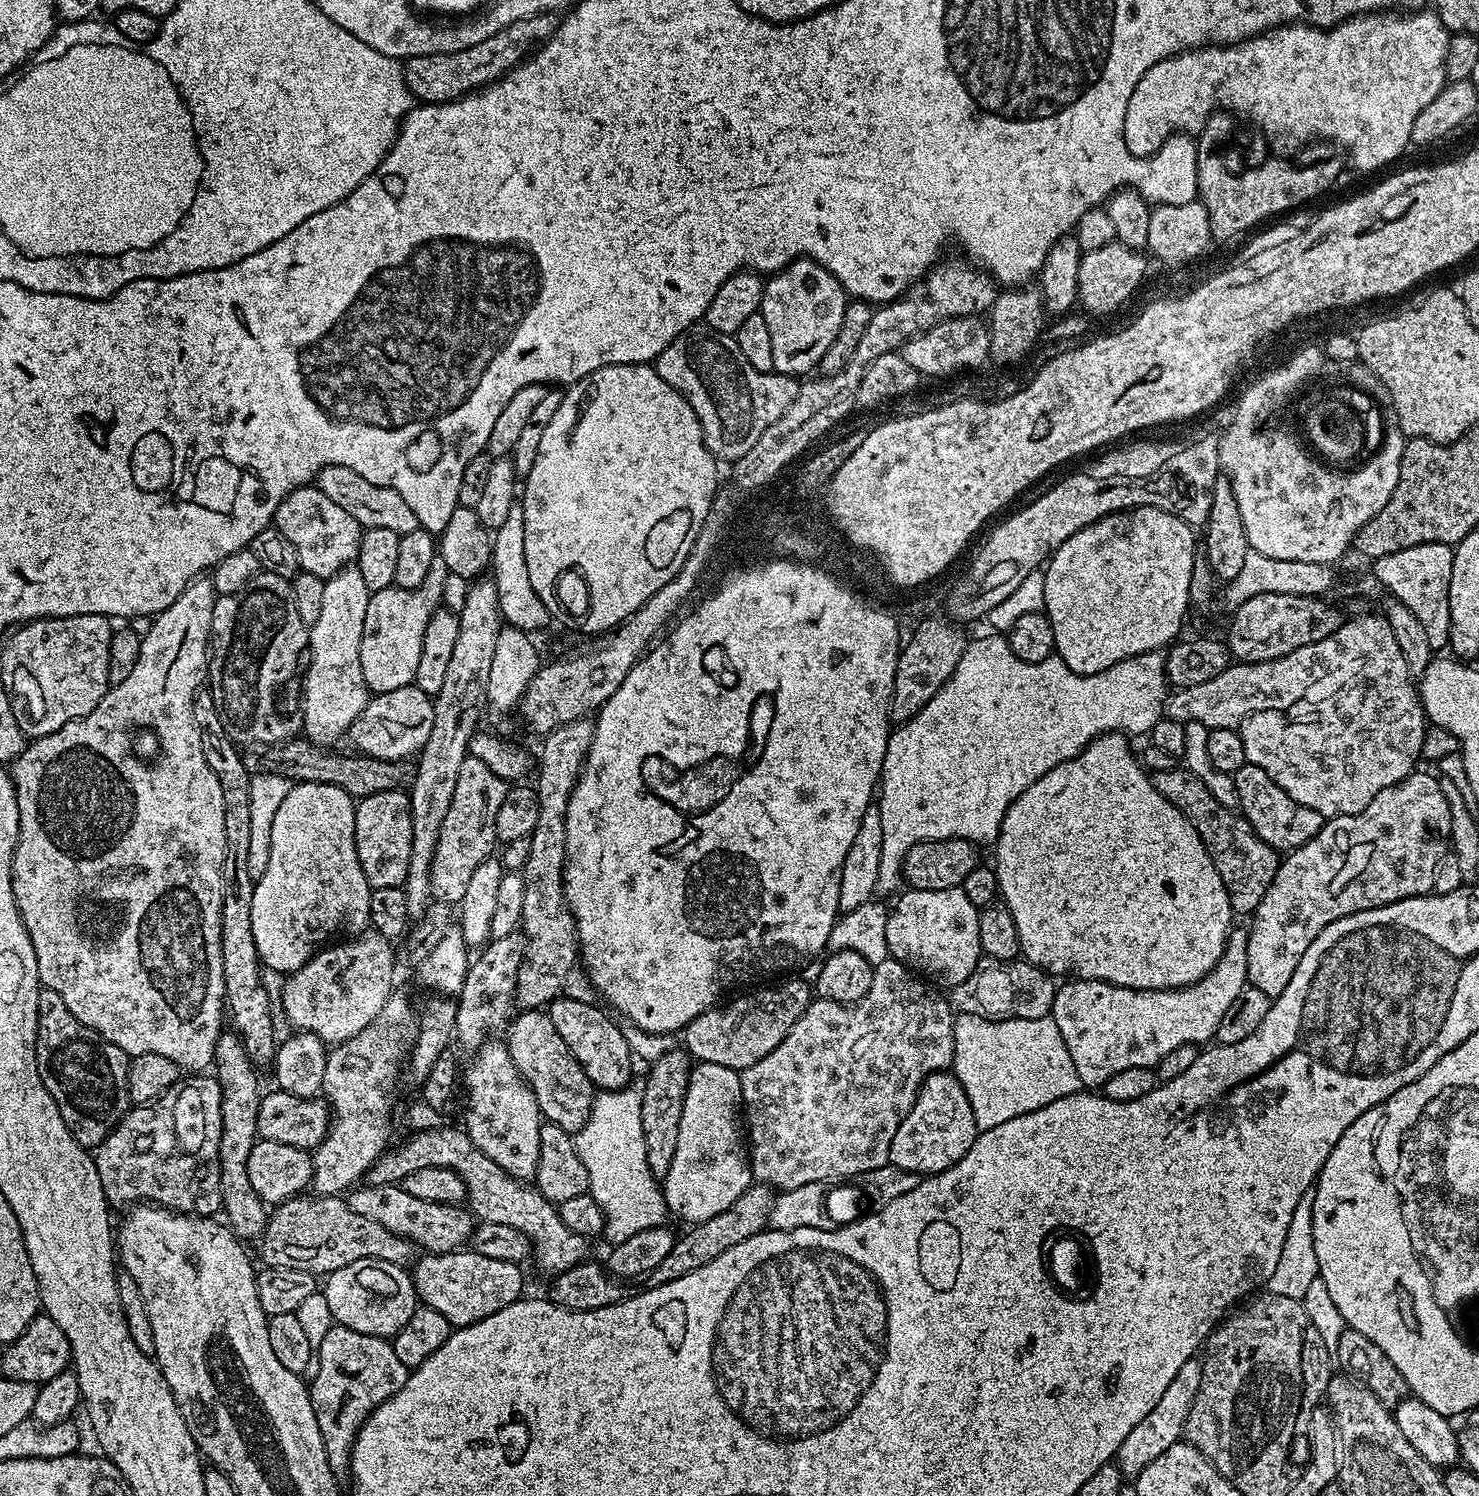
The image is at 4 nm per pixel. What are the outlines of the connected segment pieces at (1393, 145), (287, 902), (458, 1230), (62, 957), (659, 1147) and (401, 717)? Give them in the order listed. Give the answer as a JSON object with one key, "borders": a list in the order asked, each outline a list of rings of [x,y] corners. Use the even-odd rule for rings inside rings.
{"borders":[[[[1388,10],[1383,14],[1365,14],[1354,16],[1351,20],[1344,20],[1334,28],[1313,28],[1311,24],[1285,24],[1279,28],[1273,28],[1271,32],[1265,32],[1262,36],[1251,36],[1249,40],[1241,40],[1238,44],[1226,44],[1223,46],[1205,46],[1202,48],[1189,48],[1187,52],[1179,52],[1176,56],[1167,56],[1162,62],[1150,66],[1146,74],[1134,86],[1134,94],[1130,94],[1130,102],[1126,106],[1126,118],[1124,119],[1124,141],[1135,156],[1154,156],[1163,144],[1177,134],[1192,134],[1204,127],[1208,117],[1217,110],[1227,110],[1233,114],[1240,112],[1252,112],[1252,120],[1272,140],[1280,140],[1284,148],[1296,148],[1299,144],[1308,144],[1311,140],[1333,140],[1341,144],[1348,151],[1352,164],[1360,172],[1376,172],[1387,164],[1392,164],[1404,152],[1404,147],[1412,144],[1412,131],[1414,130],[1414,118],[1438,98],[1438,94],[1444,88],[1446,77],[1446,50],[1448,49],[1448,37],[1450,33],[1446,26],[1438,18],[1434,10],[1408,10],[1403,14]]],[[[293,783],[290,794],[286,794],[282,806],[278,806],[278,815],[274,818],[274,826],[270,829],[270,862],[266,862],[266,870],[262,878],[254,886],[254,902],[250,902],[250,930],[254,930],[254,946],[260,955],[260,963],[272,972],[291,974],[298,971],[317,952],[318,946],[324,946],[333,938],[355,938],[370,928],[370,894],[372,889],[366,882],[366,874],[362,874],[362,862],[358,862],[358,850],[354,838],[354,818],[357,801],[346,790],[333,784]]],[[[364,1182],[353,1187],[347,1193],[346,1199],[354,1214],[386,1226],[386,1230],[411,1240],[413,1245],[420,1247],[421,1244],[424,1247],[423,1251],[428,1254],[463,1249],[469,1243],[474,1227],[474,1217],[467,1207],[422,1202],[422,1198],[414,1198],[406,1194],[406,1190],[400,1184]]],[[[207,575],[198,576],[188,583],[186,590],[182,590],[182,594],[178,594],[178,598],[174,598],[174,602],[170,602],[170,606],[166,606],[166,610],[159,612],[151,621],[150,634],[143,636],[140,641],[138,663],[135,664],[133,672],[130,673],[130,678],[126,678],[126,682],[111,685],[110,690],[98,702],[98,706],[94,706],[94,710],[90,710],[90,714],[86,714],[80,720],[66,722],[66,726],[54,730],[54,734],[33,739],[10,768],[12,780],[16,783],[18,818],[20,819],[20,837],[16,843],[14,858],[12,859],[12,889],[14,890],[16,905],[20,911],[20,917],[30,934],[30,942],[34,942],[34,954],[38,958],[38,974],[40,975],[41,985],[58,993],[62,998],[62,1002],[66,1002],[66,1010],[70,1010],[70,1014],[74,1014],[74,1018],[78,1018],[78,1022],[90,1026],[102,1038],[114,1042],[114,1046],[118,1046],[128,1053],[129,1057],[137,1056],[143,1052],[162,1054],[162,1058],[170,1058],[170,1062],[174,1062],[188,1074],[203,1073],[207,1069],[204,1067],[207,1064],[209,1067],[213,1063],[214,1046],[218,1042],[222,1031],[220,1023],[226,1020],[224,971],[222,970],[222,870],[226,862],[226,810],[222,807],[222,786],[218,783],[218,777],[214,775],[214,770],[210,770],[210,762],[206,762],[206,754],[202,754],[200,728],[194,722],[194,710],[192,709],[194,698],[205,687],[208,678],[212,615],[214,614],[217,595],[216,587],[212,585],[212,581]]],[[[683,1047],[671,1048],[662,1058],[651,1061],[648,1077],[642,1083],[642,1138],[646,1138],[646,1162],[650,1162],[650,1170],[657,1178],[663,1178],[670,1170],[670,1162],[674,1162],[674,1150],[678,1150],[678,1126],[682,1122],[682,1106],[686,1102],[686,1086],[690,1082],[690,1074],[694,1061]]],[[[415,684],[398,690],[375,693],[362,714],[350,726],[346,740],[361,755],[389,761],[403,761],[423,748],[436,721],[431,695]]]]}

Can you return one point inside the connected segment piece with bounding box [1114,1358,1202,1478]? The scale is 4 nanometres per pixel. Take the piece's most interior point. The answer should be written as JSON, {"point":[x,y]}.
{"point":[1164,1427]}

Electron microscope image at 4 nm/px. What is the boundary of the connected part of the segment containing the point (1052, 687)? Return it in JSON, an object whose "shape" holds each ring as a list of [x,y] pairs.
{"shape":[[[1003,635],[980,636],[977,640],[969,639],[962,658],[958,658],[958,666],[954,666],[954,674],[940,687],[938,694],[934,694],[934,698],[930,698],[930,702],[926,702],[926,706],[922,706],[922,710],[914,718],[891,729],[886,746],[886,758],[882,762],[878,781],[878,807],[882,814],[882,863],[878,865],[877,893],[883,894],[883,892],[892,891],[895,893],[901,887],[904,856],[918,842],[962,838],[977,846],[995,845],[1002,826],[1002,818],[1006,816],[1006,810],[1010,808],[1014,798],[1018,798],[1018,794],[1022,794],[1022,790],[1034,786],[1034,782],[1038,782],[1038,778],[1042,778],[1042,774],[1054,770],[1054,766],[1074,759],[1091,740],[1095,740],[1103,732],[1122,732],[1132,738],[1142,735],[1143,732],[1144,735],[1151,733],[1152,727],[1165,715],[1166,701],[1170,695],[1168,676],[1164,673],[1164,658],[1165,653],[1160,650],[1138,654],[1134,658],[1126,658],[1098,674],[1083,676],[1074,674],[1074,670],[1070,670],[1070,666],[1066,666],[1066,662],[1062,662],[1060,657],[1055,654],[1046,658],[1046,662],[1037,664],[1022,662],[1022,658],[1014,658],[1008,641]]]}

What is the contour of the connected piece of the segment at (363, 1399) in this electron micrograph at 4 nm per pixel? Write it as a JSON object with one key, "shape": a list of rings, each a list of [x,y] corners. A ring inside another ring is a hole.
{"shape":[[[333,1323],[322,1338],[322,1346],[314,1356],[316,1377],[310,1380],[312,1405],[322,1430],[322,1442],[332,1471],[340,1474],[352,1467],[352,1447],[360,1427],[368,1415],[382,1402],[386,1402],[408,1381],[410,1369],[394,1354],[391,1339],[358,1333],[344,1325]]]}

